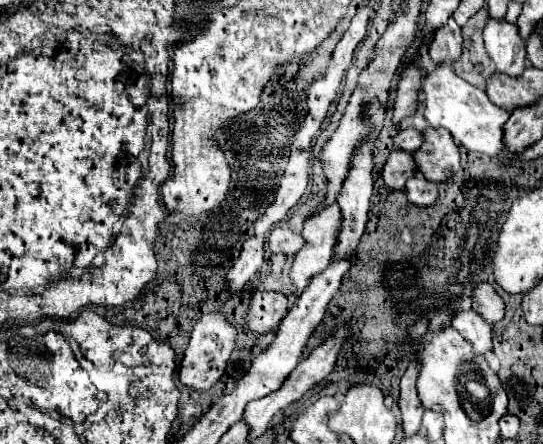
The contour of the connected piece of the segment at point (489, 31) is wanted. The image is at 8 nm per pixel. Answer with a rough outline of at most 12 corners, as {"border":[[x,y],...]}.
{"border":[[488,20],[484,44],[496,72],[526,70],[526,44],[516,26]]}

